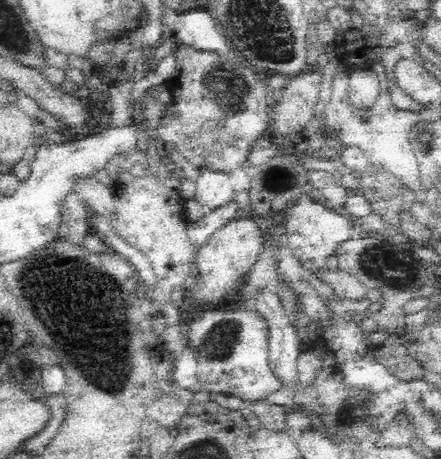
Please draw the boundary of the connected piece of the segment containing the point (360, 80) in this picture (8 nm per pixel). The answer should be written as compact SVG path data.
M357 69L350 71L349 74L348 102L357 109L371 107L379 99L381 93L377 71L374 69Z

